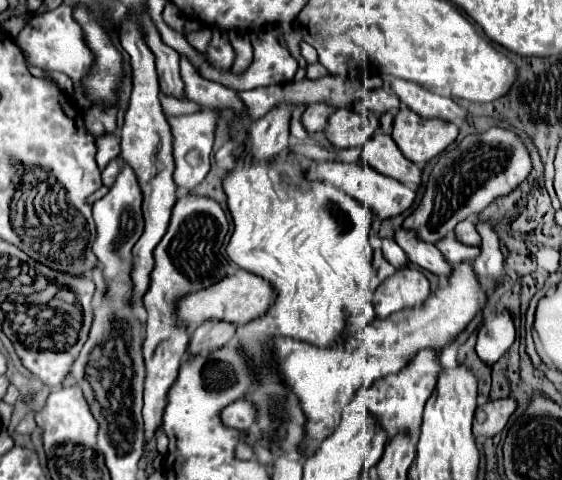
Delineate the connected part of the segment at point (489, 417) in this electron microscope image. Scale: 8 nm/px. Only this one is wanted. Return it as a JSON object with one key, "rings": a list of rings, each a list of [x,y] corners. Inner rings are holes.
{"rings":[[[501,398],[501,400],[489,400],[475,410],[475,420],[473,420],[473,434],[475,438],[479,436],[495,436],[499,434],[509,418],[517,410],[517,400],[513,398]]]}

